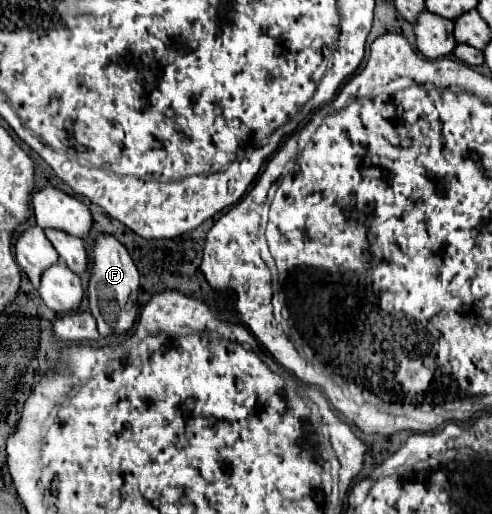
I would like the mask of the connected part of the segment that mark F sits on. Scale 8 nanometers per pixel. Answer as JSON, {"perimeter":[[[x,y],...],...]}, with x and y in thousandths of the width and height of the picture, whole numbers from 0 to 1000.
{"perimeter":[[[201,457],[189,481],[189,523],[185,523],[185,547],[177,562],[181,578],[181,601],[185,613],[197,625],[197,640],[205,656],[246,656],[258,652],[278,621],[278,609],[262,605],[262,586],[278,578],[283,570],[283,527],[274,512],[266,508],[258,484],[226,457]]]}

